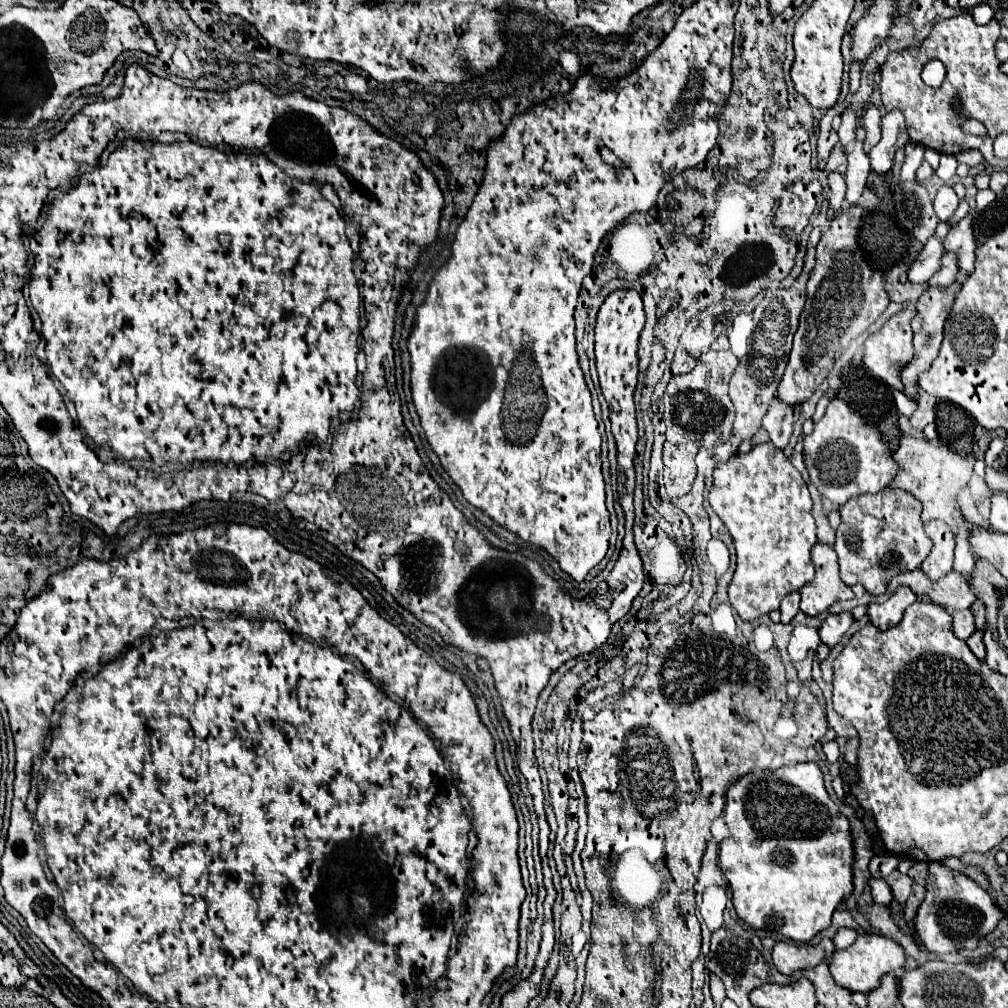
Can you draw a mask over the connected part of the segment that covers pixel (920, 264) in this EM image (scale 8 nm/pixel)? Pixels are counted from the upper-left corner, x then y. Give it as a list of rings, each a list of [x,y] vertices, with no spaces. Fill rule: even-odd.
[[[932,236],[922,248],[920,256],[912,262],[908,280],[910,282],[928,282],[930,276],[940,268],[940,258],[944,256],[944,242],[938,236]]]

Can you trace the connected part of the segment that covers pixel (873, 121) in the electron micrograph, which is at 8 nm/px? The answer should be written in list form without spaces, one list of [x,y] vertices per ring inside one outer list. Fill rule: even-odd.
[[[868,104],[862,116],[862,124],[866,130],[866,140],[864,140],[864,150],[870,152],[878,142],[880,142],[880,112],[876,106]]]

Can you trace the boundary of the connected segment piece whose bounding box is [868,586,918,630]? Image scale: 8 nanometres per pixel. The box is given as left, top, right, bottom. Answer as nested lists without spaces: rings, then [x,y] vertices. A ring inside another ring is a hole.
[[[900,586],[896,590],[896,594],[892,594],[886,602],[882,604],[870,604],[868,606],[868,616],[870,616],[870,622],[880,628],[880,630],[888,630],[892,626],[896,626],[902,616],[904,616],[904,610],[914,604],[918,598],[916,594],[908,588],[908,586]]]

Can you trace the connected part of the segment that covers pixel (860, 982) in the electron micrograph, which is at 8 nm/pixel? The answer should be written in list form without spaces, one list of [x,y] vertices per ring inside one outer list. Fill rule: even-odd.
[[[862,934],[856,938],[856,942],[850,948],[834,952],[834,958],[830,962],[830,972],[840,986],[852,992],[868,994],[880,984],[880,978],[884,974],[898,972],[904,968],[904,964],[906,964],[906,952],[896,940],[888,936],[878,936],[878,934]]]

